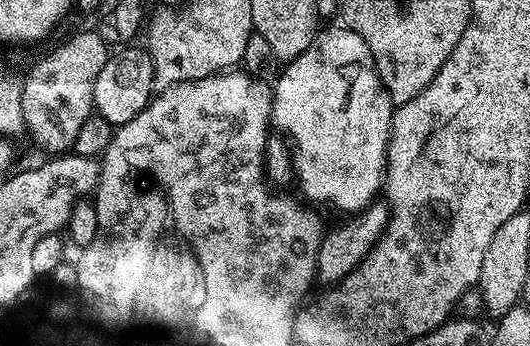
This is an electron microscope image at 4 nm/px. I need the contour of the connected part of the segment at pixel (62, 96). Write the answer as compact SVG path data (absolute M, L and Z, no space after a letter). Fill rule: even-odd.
M90 30L68 37L59 48L52 49L31 66L30 77L26 76L22 81L23 122L28 136L44 151L50 152L46 154L66 154L73 149L76 136L80 134L80 126L84 126L84 122L95 111L96 78L100 78L100 70L104 70L107 59L106 39L97 30Z

